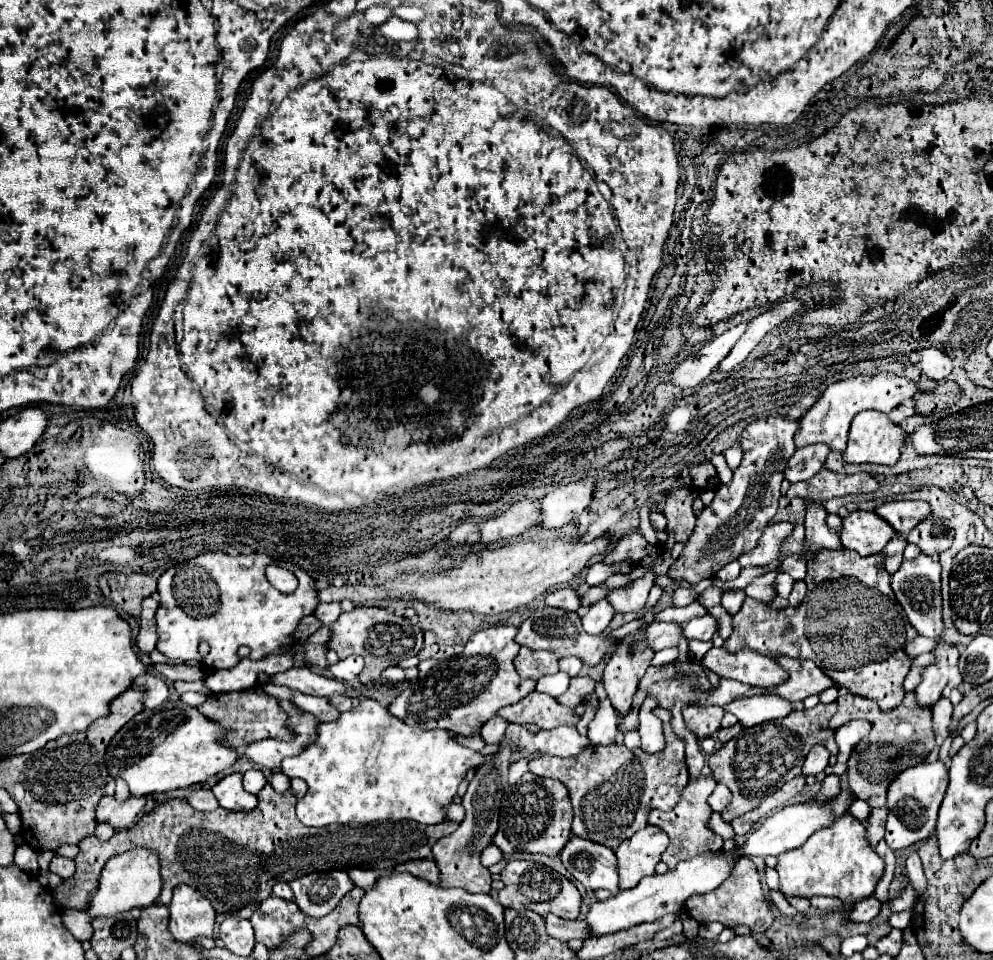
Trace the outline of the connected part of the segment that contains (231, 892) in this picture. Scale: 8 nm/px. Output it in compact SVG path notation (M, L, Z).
M270 783L258 793L258 805L256 805L252 811L242 811L242 813L234 813L234 811L228 811L228 809L222 809L222 807L218 807L218 809L214 809L214 811L206 811L206 813L202 813L202 811L192 809L192 807L188 805L186 799L170 799L170 801L166 801L166 803L154 807L154 811L150 811L148 815L144 815L144 817L142 817L140 821L136 821L132 827L118 829L108 841L98 841L96 835L84 837L84 839L78 843L80 851L78 851L78 855L76 855L76 873L74 873L70 879L64 879L62 885L58 885L58 887L52 891L52 897L54 897L56 905L62 907L62 909L70 909L70 907L80 909L80 911L82 911L82 909L88 909L88 905L90 905L90 901L92 901L92 897L94 897L94 893L96 893L96 889L98 889L100 871L102 871L104 863L106 863L110 857L114 857L114 855L118 855L118 853L124 853L124 851L128 851L128 849L132 849L132 847L152 847L152 849L158 849L158 853L160 853L162 873L164 873L164 889L162 889L162 893L160 893L156 905L168 905L168 903L170 903L170 897L172 897L172 889L174 889L178 883L188 883L190 887L198 889L200 893L204 893L204 897L210 899L210 903L212 903L212 907L216 909L216 913L226 915L226 913L236 913L238 909L242 909L242 907L246 907L246 905L250 905L250 903L260 903L260 901L264 901L268 895L272 895L272 885L274 885L274 883L278 883L278 881L286 881L286 883L288 883L288 881L294 881L296 877L308 875L308 873L314 873L314 871L318 871L318 873L320 873L320 871L328 871L328 869L346 869L346 871L348 871L348 869L354 869L354 867L358 867L358 869L382 871L382 869L394 869L396 865L406 863L406 861L412 861L412 859L428 859L428 857L432 855L432 845L434 845L440 837L446 837L446 835L450 835L450 833L454 833L454 831L458 829L458 823L456 823L456 821L444 821L444 823L440 823L440 825L420 825L420 823L416 823L416 821L398 821L398 823L372 823L372 825L328 825L328 827L324 827L324 829L312 829L312 827L306 827L306 825L302 825L302 823L298 821L298 817L296 817L296 813L294 813L294 807L296 807L296 795L294 795L294 791L288 789L286 793L276 793L276 791L272 789Z

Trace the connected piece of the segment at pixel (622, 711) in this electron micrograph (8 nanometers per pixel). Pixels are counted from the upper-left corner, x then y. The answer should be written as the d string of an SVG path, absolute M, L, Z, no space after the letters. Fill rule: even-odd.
M666 587L664 593L662 593L662 597L660 597L660 601L658 601L654 607L646 609L646 613L642 615L642 619L640 619L640 621L642 621L640 629L634 631L634 633L628 633L626 637L622 637L622 639L614 645L612 655L610 655L608 663L606 663L606 669L604 669L604 687L606 687L608 699L612 701L612 707L614 707L616 713L622 715L622 717L630 711L630 707L632 707L632 697L634 697L634 693L636 693L636 689L638 689L638 683L640 683L640 679L644 677L644 673L646 673L646 669L648 669L648 665L650 665L650 661L652 661L652 657L654 657L654 649L646 643L646 627L654 621L654 617L656 617L660 611L672 607L672 603L668 603L668 599L670 599L668 593L670 593L670 589Z

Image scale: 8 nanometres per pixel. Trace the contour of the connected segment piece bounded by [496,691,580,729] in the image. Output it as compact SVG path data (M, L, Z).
M532 691L514 705L500 709L496 715L518 725L538 725L540 729L554 729L558 725L576 725L580 715L572 707L560 705L554 697Z

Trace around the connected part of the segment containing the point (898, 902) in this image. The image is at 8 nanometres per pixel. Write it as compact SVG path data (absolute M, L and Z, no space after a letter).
M908 883L908 887L902 889L902 891L890 901L890 909L892 909L892 913L906 911L906 909L912 909L912 907L914 907L914 901L916 901L916 889Z

